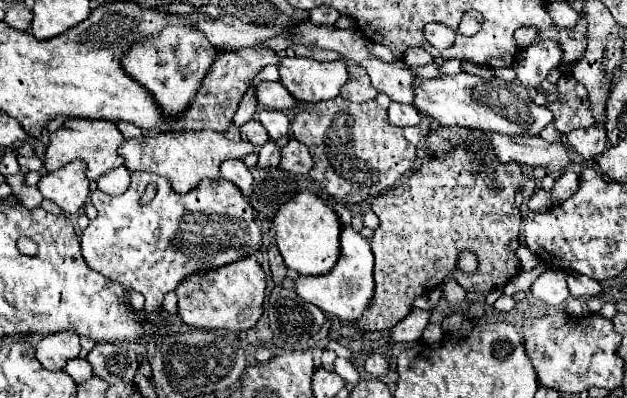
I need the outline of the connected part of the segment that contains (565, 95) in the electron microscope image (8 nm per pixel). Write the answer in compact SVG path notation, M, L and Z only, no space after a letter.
M567 73L559 77L557 89L561 93L561 99L549 105L557 131L569 133L579 127L591 127L595 119L587 101L587 89L581 83L575 83L573 77L567 77Z

